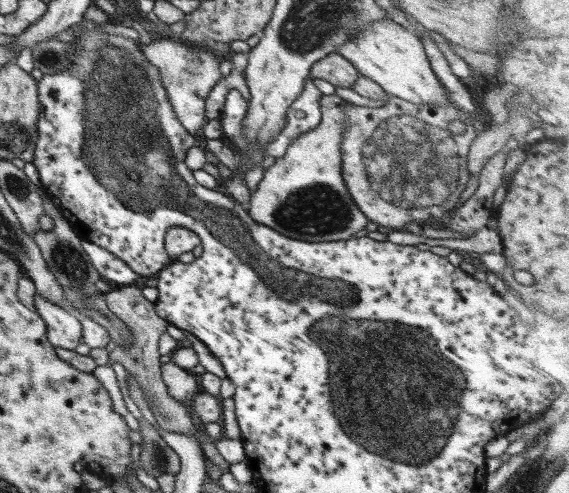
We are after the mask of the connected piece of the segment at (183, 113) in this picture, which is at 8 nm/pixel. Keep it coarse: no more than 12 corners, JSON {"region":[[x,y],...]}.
{"region":[[169,37],[140,45],[195,135],[222,58]]}

